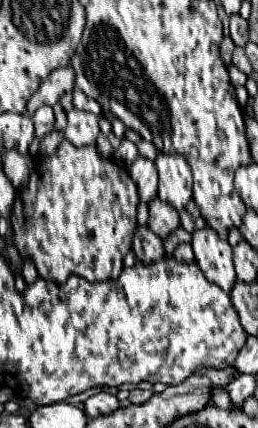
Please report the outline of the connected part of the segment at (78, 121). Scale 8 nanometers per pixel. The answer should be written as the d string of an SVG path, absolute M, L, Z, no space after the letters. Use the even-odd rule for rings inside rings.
M71 109L67 113L67 127L63 133L75 147L91 145L99 135L99 117L87 111Z

